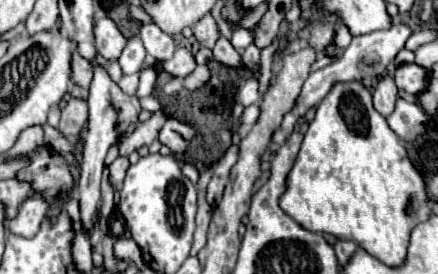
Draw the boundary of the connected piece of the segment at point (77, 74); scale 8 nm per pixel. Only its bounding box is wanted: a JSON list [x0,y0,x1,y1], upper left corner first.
[71,53,93,89]

